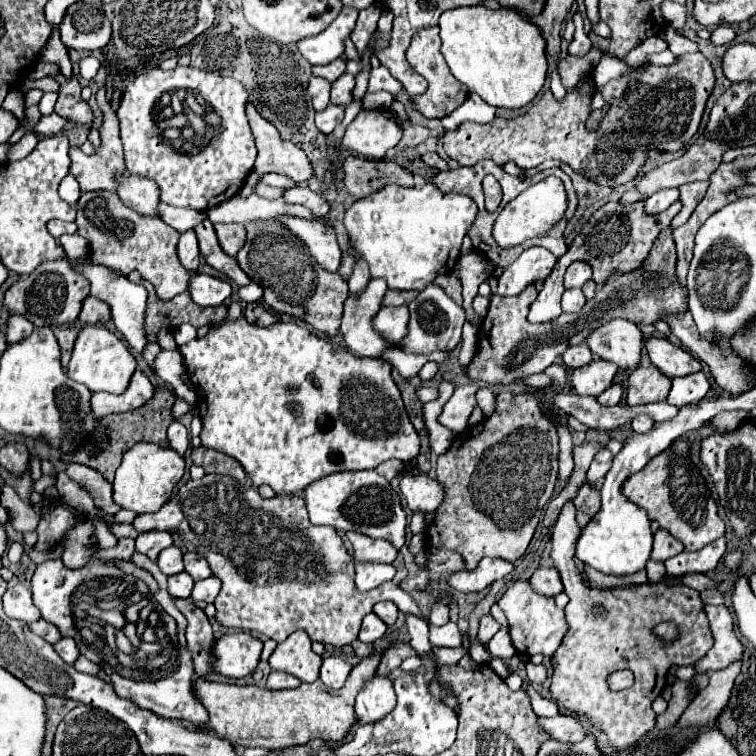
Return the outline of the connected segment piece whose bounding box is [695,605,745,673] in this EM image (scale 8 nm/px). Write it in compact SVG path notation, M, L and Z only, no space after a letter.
M707 607L707 617L709 617L709 627L715 637L715 645L711 651L697 661L695 669L697 673L707 673L707 671L717 671L733 661L739 661L745 653L743 643L735 635L733 627L733 613L727 607Z

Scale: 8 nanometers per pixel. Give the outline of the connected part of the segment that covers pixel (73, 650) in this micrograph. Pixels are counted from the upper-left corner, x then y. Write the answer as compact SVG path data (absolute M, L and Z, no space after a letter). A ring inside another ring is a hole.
M63 637L59 643L55 643L53 645L55 647L55 651L59 653L59 657L67 663L67 665L73 665L75 661L77 661L77 657L79 657L79 649L77 649L77 645L75 645L75 641L71 639L71 637Z

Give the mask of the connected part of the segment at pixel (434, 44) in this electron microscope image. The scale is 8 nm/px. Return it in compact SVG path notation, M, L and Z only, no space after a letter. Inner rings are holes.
M429 27L429 29L419 31L419 33L413 37L413 41L411 41L409 49L407 49L407 61L409 61L409 63L413 65L413 69L415 69L419 75L423 75L423 77L427 79L427 83L429 83L427 93L423 93L423 95L419 95L419 97L413 97L413 103L415 103L415 107L417 107L425 117L437 117L437 119L441 119L441 117L453 113L453 111L467 99L467 95L469 95L469 89L467 89L463 83L455 81L455 77L451 75L449 65L445 63L445 57L441 55L439 45L441 45L441 41L439 41L439 27Z

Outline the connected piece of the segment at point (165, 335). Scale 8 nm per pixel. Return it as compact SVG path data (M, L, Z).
M162 329L157 333L158 344L162 349L165 350L175 350L177 349L177 344L174 339L174 335L171 331L167 329Z

